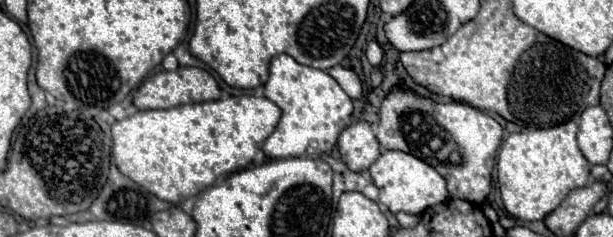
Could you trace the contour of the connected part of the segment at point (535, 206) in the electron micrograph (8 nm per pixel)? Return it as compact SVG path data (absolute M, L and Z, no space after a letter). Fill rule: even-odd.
M564 122L554 128L532 128L527 125L520 132L506 138L498 154L498 186L504 208L518 220L544 220L556 210L568 192L584 188L590 180L590 164L576 144L576 122Z

